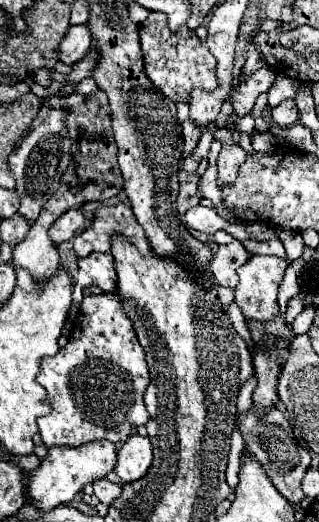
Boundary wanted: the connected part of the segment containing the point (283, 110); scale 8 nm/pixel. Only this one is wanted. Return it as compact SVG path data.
M284 101L280 103L278 107L274 107L270 111L272 115L272 121L280 127L290 127L294 123L298 123L298 109L296 109L296 103L294 101Z

